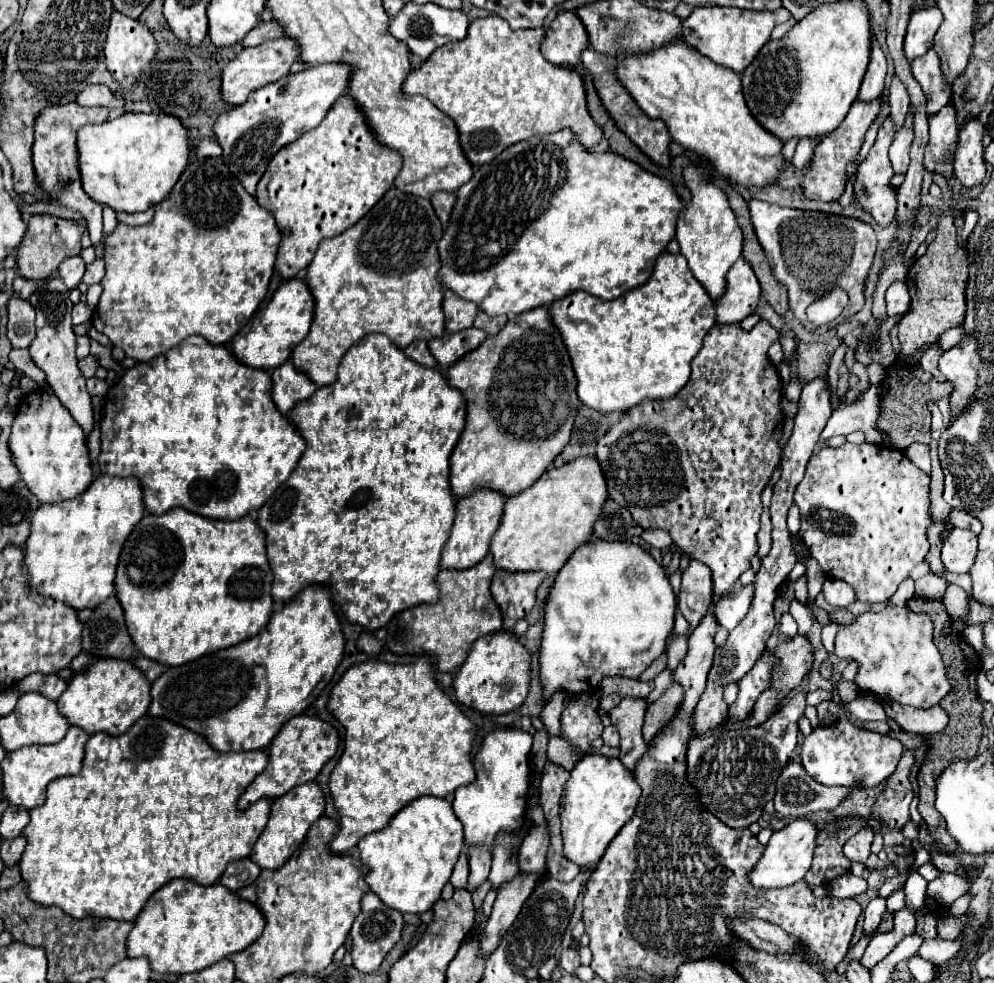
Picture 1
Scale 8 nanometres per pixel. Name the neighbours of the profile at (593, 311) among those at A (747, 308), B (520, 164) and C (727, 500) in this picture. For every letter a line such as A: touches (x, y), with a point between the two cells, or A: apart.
A: touches (715, 313)
B: touches (609, 299)
C: touches (687, 380)

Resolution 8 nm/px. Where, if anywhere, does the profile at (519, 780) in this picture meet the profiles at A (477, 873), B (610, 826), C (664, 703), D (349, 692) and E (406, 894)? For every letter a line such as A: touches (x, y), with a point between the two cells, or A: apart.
A: touches (480, 844)
B: apart
C: apart
D: touches (470, 781)
E: touches (459, 821)

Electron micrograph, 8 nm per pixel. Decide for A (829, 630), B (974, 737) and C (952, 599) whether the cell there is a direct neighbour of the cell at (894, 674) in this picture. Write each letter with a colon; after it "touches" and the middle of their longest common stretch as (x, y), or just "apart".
A: touches (835, 637)
B: touches (936, 646)
C: apart

